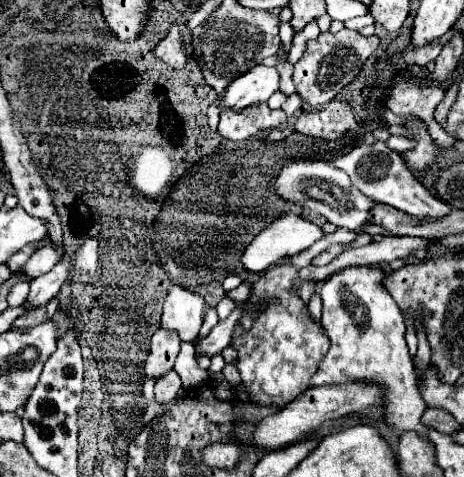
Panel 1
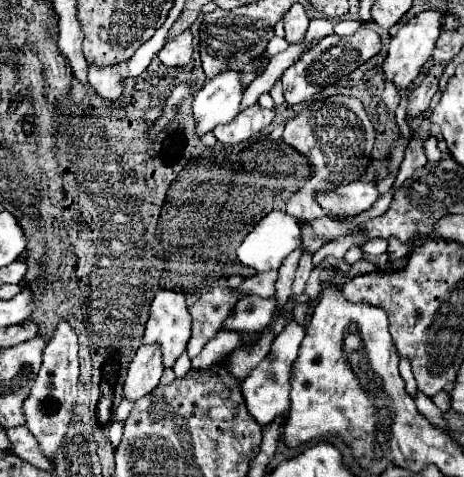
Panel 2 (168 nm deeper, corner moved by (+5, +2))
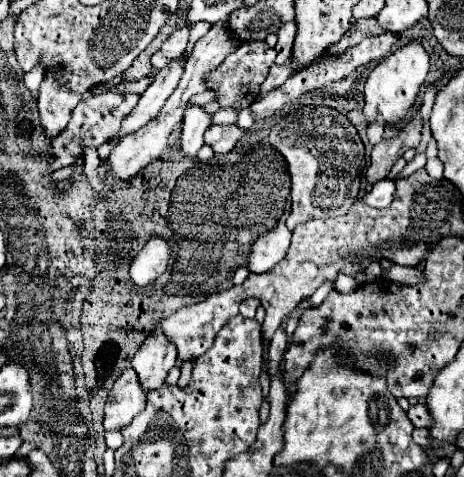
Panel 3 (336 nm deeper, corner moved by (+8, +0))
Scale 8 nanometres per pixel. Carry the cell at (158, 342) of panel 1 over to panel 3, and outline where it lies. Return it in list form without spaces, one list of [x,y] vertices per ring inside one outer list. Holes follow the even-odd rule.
[[[126,368],[114,382],[104,406],[104,428],[118,430],[132,422],[146,406],[146,394],[140,390],[140,382],[132,368]]]

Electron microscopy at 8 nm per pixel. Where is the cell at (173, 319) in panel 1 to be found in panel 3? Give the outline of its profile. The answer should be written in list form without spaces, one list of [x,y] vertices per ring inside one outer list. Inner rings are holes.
[[[156,322],[154,332],[146,334],[144,344],[132,358],[132,368],[136,370],[142,388],[156,390],[164,384],[164,378],[170,368],[176,364],[176,346],[168,342],[166,334],[160,330],[160,322]]]

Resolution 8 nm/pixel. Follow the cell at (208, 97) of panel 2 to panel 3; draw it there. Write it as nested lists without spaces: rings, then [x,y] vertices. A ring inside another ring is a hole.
[[[192,104],[184,112],[184,126],[180,136],[180,148],[186,156],[196,156],[204,144],[204,132],[212,126],[212,114],[202,106]]]

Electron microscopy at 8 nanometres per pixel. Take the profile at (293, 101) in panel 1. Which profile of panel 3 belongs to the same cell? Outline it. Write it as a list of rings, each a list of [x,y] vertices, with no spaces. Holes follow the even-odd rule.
[[[290,58],[284,66],[276,66],[276,64],[270,66],[270,74],[268,74],[268,78],[264,80],[264,84],[260,86],[260,96],[264,96],[264,94],[268,94],[270,90],[278,88],[278,86],[292,74],[292,60],[294,60],[294,58]]]

